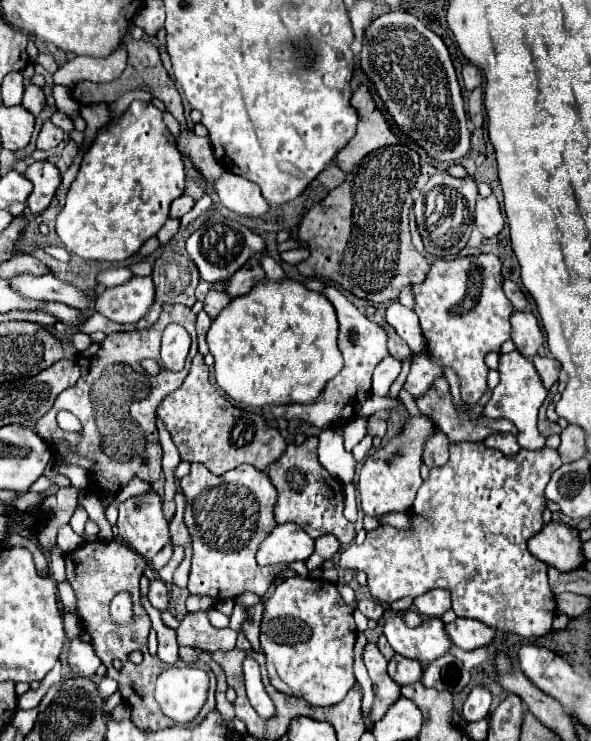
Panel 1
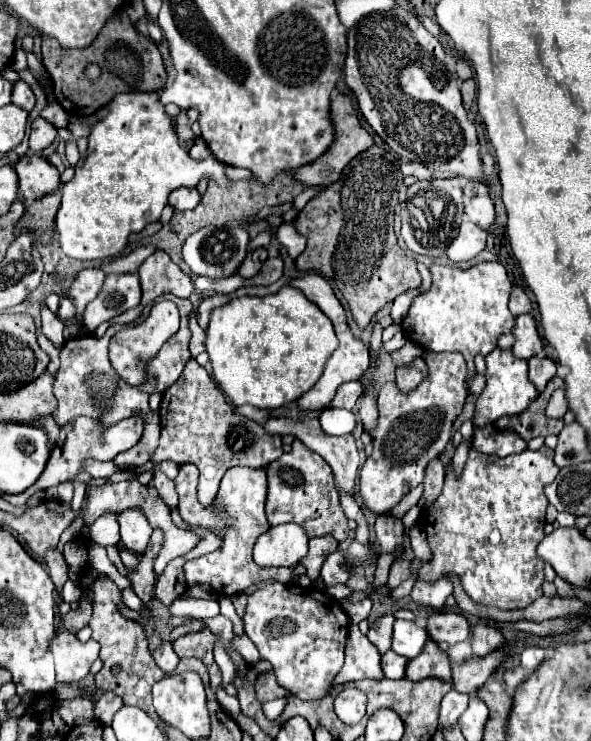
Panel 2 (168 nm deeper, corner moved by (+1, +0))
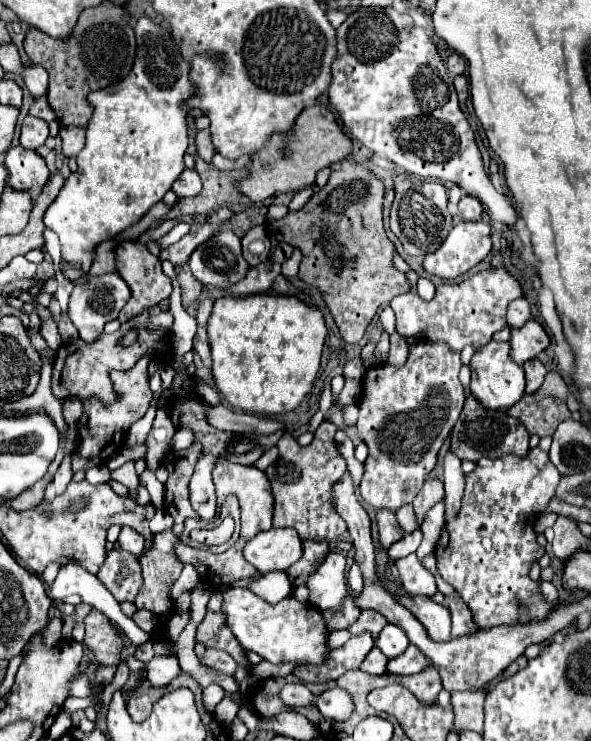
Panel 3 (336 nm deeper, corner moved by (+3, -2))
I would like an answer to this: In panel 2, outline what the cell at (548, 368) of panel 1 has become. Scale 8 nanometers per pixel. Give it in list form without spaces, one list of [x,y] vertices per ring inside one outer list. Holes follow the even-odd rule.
[[[534,356],[528,360],[528,366],[530,366],[530,380],[538,392],[542,392],[546,388],[548,380],[556,376],[556,364],[550,358]]]

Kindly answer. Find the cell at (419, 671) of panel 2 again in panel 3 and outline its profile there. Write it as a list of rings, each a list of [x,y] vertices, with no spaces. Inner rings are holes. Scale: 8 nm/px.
[[[408,646],[400,656],[390,658],[386,664],[386,672],[388,674],[398,674],[398,676],[408,676],[408,674],[416,674],[422,672],[430,662],[424,658],[424,654],[416,648],[416,646]]]

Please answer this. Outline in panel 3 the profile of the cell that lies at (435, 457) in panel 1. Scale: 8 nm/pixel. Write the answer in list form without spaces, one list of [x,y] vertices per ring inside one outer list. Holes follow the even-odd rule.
[[[426,480],[424,486],[422,486],[422,492],[412,502],[414,504],[414,510],[418,514],[418,522],[422,522],[426,510],[430,510],[442,498],[444,498],[444,484],[440,480]]]

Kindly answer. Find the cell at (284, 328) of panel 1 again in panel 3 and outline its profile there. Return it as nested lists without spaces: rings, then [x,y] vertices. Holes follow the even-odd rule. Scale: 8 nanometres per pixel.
[[[296,296],[218,298],[208,320],[214,382],[222,396],[244,412],[262,416],[292,412],[314,386],[324,340],[326,324],[322,312]]]

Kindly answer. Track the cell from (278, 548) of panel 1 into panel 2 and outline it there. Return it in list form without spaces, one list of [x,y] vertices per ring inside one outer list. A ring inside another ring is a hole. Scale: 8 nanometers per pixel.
[[[294,524],[272,526],[254,544],[254,562],[262,568],[296,566],[308,554],[308,536]]]

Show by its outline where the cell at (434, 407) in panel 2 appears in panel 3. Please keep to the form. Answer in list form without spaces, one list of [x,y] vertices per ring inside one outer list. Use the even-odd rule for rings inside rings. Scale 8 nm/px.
[[[418,340],[408,346],[408,360],[404,366],[386,362],[366,370],[356,424],[368,446],[360,496],[376,510],[388,508],[396,512],[404,504],[412,504],[420,492],[426,474],[436,464],[438,450],[456,424],[466,400],[458,380],[460,366],[460,354],[450,350],[448,344]]]

